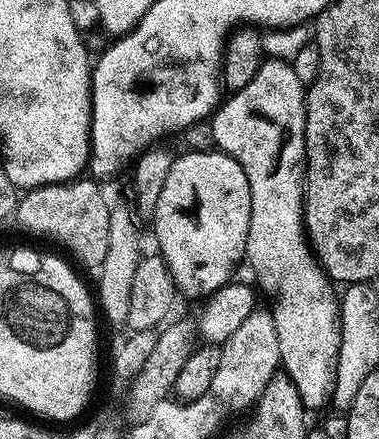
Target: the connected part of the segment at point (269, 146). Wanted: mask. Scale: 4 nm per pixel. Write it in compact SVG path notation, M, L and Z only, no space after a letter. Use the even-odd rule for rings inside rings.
M266 60L260 66L258 76L254 76L246 88L229 93L217 105L210 121L217 147L238 160L246 172L246 180L250 180L250 232L244 249L246 262L256 273L255 285L276 294L276 303L270 306L270 313L278 332L280 363L298 388L305 411L312 412L329 405L334 388L340 347L340 298L337 287L312 252L304 224L305 97L306 83L298 80L291 62Z

